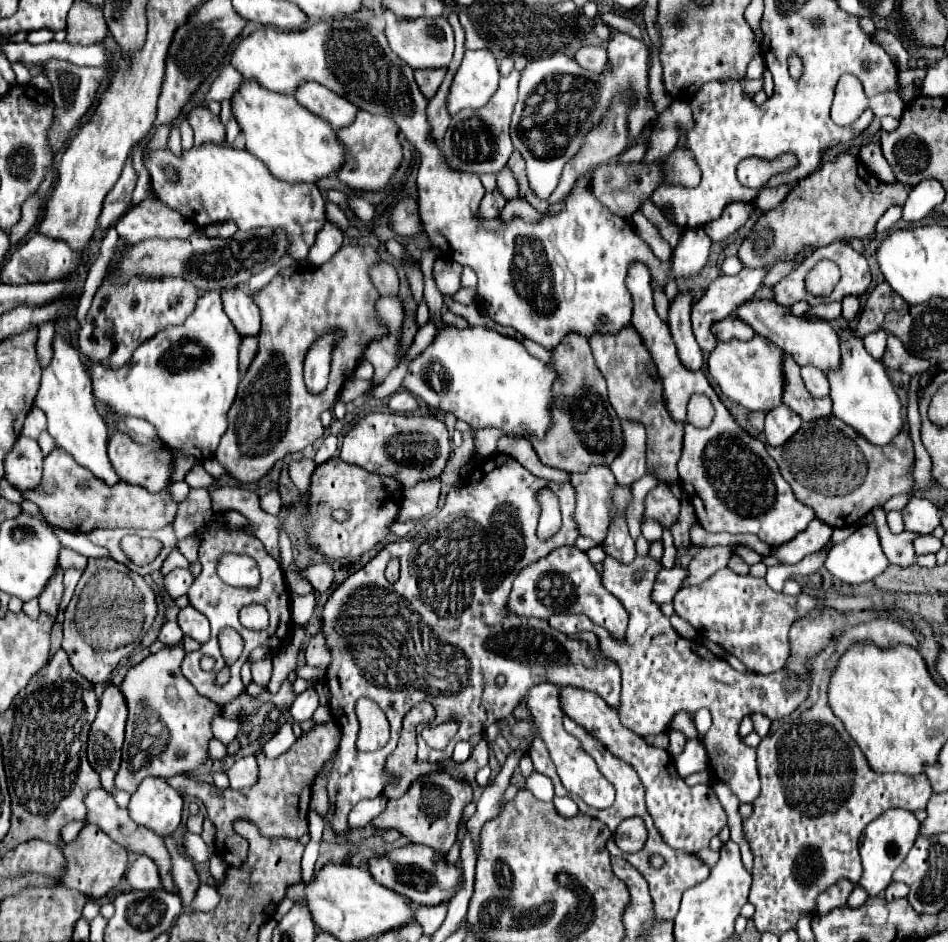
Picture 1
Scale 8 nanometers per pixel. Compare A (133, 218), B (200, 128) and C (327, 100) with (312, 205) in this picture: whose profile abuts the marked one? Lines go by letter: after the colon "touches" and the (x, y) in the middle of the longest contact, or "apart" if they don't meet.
A: touches (175, 210)
B: touches (209, 142)
C: apart

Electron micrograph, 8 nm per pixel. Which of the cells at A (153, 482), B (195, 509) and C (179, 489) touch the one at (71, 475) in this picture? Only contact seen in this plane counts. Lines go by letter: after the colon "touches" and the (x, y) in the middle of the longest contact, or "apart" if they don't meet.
A: touches (142, 486)
B: touches (176, 511)
C: touches (171, 495)

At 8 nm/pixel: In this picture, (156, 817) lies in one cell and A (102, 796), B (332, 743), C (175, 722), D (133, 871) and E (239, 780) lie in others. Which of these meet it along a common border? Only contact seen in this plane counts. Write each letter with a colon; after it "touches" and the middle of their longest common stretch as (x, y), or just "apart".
A: touches (141, 824)
B: touches (174, 788)
C: touches (145, 779)
D: apart
E: apart

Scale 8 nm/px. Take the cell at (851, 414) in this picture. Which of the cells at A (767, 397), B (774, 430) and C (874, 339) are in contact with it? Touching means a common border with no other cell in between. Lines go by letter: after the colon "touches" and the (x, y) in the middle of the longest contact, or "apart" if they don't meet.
A: apart
B: apart
C: touches (868, 351)

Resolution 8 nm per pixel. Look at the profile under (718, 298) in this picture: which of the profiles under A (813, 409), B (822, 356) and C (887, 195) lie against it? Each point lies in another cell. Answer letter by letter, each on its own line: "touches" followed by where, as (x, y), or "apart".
A: apart
B: touches (740, 303)
C: touches (758, 267)

